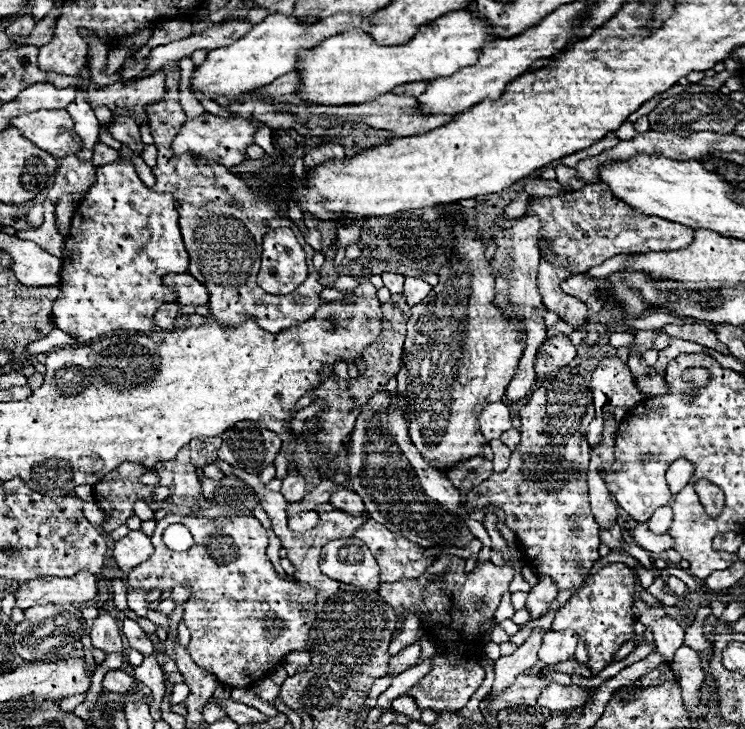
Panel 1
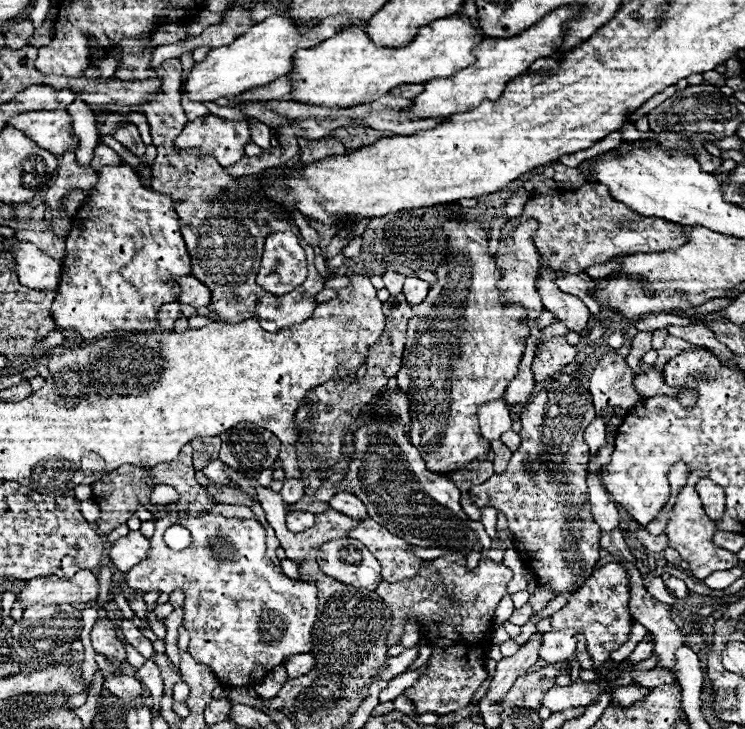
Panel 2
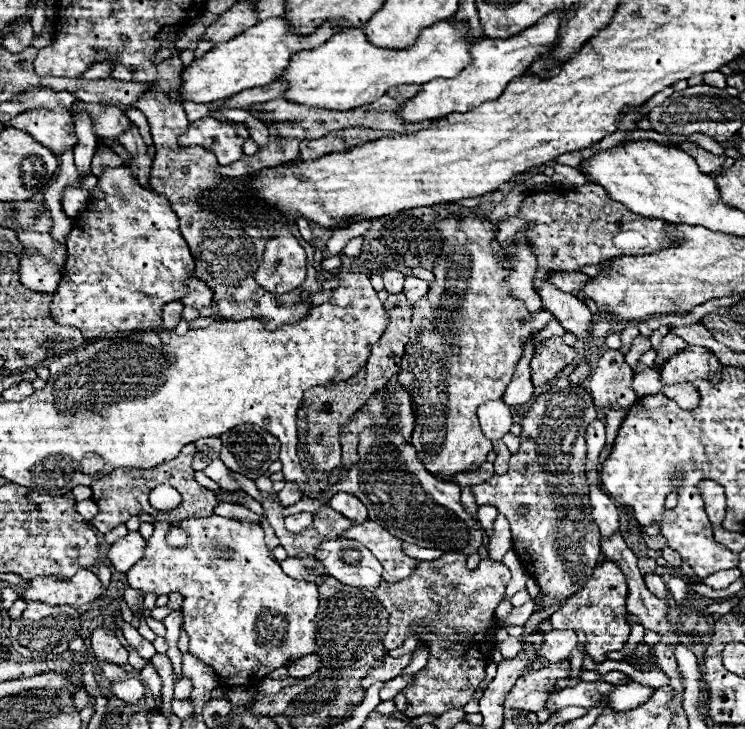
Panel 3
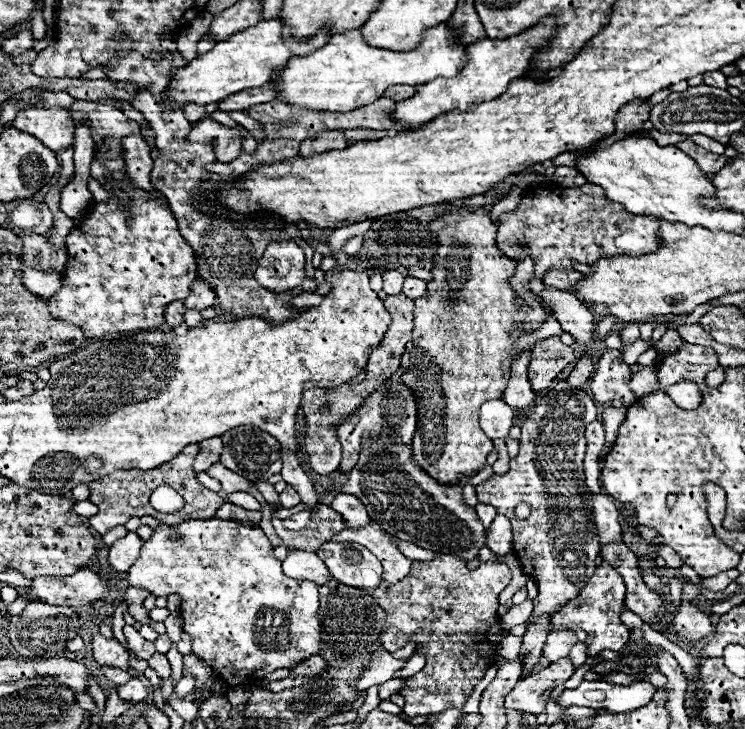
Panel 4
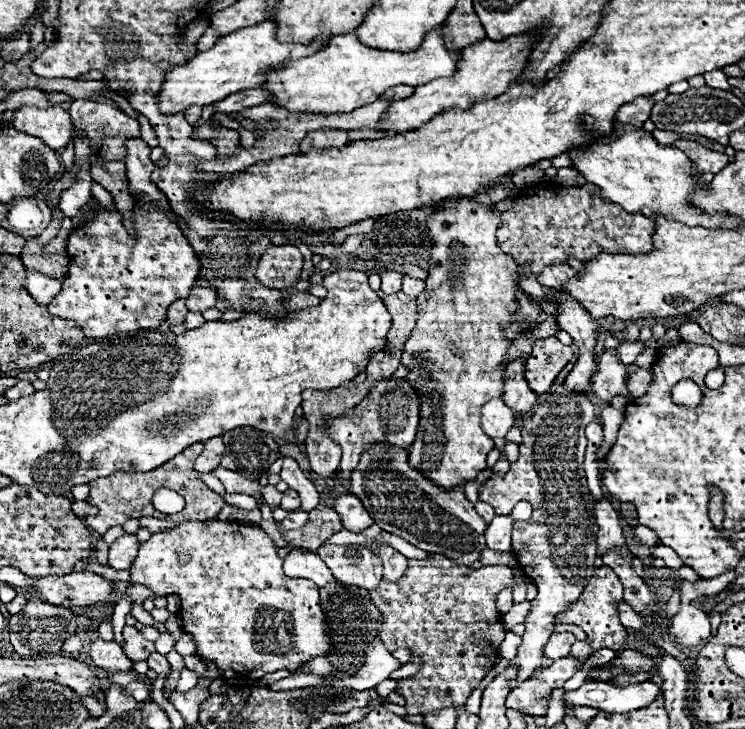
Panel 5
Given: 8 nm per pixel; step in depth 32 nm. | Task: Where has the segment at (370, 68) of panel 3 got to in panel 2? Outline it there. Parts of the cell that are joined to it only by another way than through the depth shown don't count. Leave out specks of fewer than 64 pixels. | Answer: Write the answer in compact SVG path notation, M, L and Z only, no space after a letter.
M450 14L446 18L438 18L428 26L422 26L416 38L404 46L404 48L382 48L376 46L368 34L360 28L350 28L344 30L328 40L324 40L320 46L312 50L300 50L296 52L294 68L292 68L292 80L294 80L294 90L292 98L302 102L302 104L314 104L314 106L326 106L326 108L350 108L358 104L366 104L372 100L378 100L382 94L390 92L392 88L400 84L420 84L428 82L434 78L450 78L454 76L460 68L466 68L476 62L476 56L472 50L486 40L486 34L480 26L474 26L468 16L462 14Z

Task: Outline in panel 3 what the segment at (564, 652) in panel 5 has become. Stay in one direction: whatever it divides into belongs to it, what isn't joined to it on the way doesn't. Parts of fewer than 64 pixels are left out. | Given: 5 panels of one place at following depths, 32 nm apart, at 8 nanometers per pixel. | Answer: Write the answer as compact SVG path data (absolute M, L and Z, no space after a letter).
M552 630L544 634L544 644L540 648L540 656L548 662L568 660L572 650L576 648L576 632L574 630Z

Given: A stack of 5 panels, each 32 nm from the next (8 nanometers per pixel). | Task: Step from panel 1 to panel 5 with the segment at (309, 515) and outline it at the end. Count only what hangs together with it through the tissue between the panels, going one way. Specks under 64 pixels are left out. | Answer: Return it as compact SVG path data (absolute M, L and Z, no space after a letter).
M292 512L288 518L282 520L282 528L286 530L298 530L308 522L308 512Z

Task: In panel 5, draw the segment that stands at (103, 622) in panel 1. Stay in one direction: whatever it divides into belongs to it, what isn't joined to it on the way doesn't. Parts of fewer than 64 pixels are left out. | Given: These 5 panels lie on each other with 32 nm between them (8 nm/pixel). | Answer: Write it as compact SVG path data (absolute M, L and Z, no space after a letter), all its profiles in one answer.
M96 638L92 642L92 650L90 650L90 656L94 660L94 664L102 670L110 670L110 672L128 672L132 670L132 662L128 660L128 656L124 656L124 650L120 648L120 644L116 640L102 640L102 638Z

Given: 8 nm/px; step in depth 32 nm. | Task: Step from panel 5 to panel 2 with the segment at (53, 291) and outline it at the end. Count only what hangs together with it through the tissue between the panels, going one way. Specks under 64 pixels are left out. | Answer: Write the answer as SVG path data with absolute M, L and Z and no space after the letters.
M2 238L16 260L16 274L20 284L36 290L54 290L60 284L62 266L58 260L50 258L38 250L32 242L20 242L16 238Z

